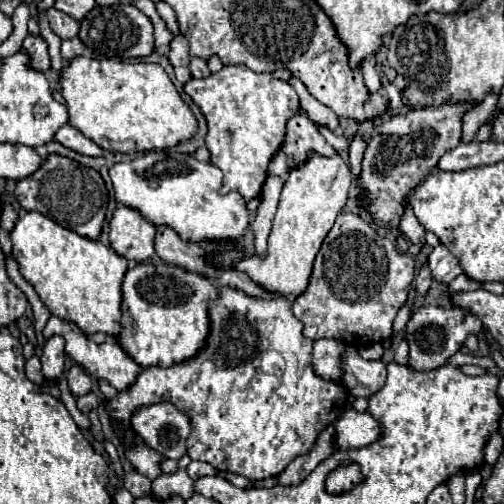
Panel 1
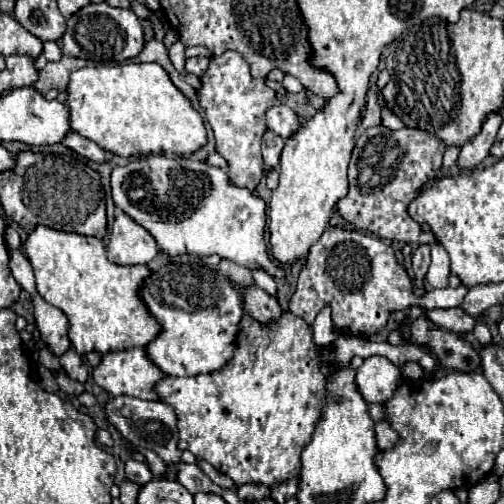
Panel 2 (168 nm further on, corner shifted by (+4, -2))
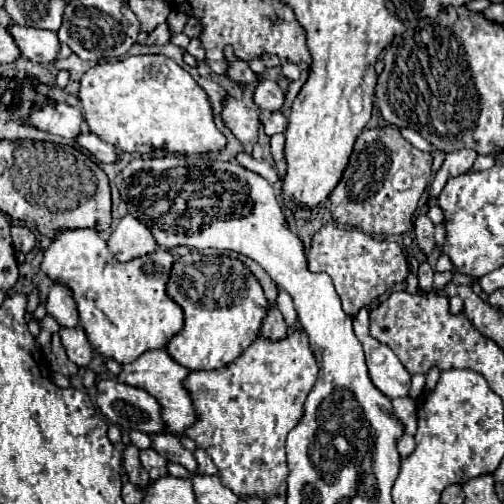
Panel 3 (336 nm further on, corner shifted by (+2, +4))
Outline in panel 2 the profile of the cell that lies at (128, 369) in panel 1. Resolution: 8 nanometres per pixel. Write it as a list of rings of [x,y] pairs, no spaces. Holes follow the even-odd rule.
[[[129,348],[129,350],[113,350],[101,356],[101,362],[97,368],[93,368],[93,380],[97,386],[107,390],[111,396],[135,396],[141,400],[157,400],[157,394],[153,392],[153,386],[157,380],[161,380],[165,374],[147,358],[143,348]]]

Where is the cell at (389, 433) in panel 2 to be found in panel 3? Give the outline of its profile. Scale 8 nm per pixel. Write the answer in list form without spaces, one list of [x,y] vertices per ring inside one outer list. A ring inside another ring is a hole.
[[[405,434],[399,442],[397,442],[397,450],[399,450],[399,454],[401,454],[401,458],[407,458],[413,450],[415,450],[415,440],[413,440],[413,436],[409,436],[409,434]]]

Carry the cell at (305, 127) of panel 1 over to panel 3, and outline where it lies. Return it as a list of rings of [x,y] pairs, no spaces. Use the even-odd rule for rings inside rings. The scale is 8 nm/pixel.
[[[259,80],[255,92],[253,92],[253,100],[261,110],[269,110],[275,112],[283,106],[283,90],[277,86],[277,82],[273,80]]]

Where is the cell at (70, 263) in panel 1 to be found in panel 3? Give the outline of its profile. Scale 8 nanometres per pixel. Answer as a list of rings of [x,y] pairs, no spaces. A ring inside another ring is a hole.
[[[63,230],[47,248],[41,270],[53,280],[63,282],[71,288],[79,310],[79,324],[87,332],[91,346],[105,358],[113,358],[119,364],[129,364],[149,350],[163,350],[167,342],[183,330],[183,310],[169,298],[165,290],[173,262],[175,256],[171,252],[157,248],[151,254],[121,264],[113,258],[107,242],[99,236],[97,230]]]

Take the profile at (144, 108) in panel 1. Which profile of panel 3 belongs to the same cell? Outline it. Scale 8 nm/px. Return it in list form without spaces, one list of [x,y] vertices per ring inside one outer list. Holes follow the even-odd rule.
[[[163,54],[129,56],[117,62],[99,62],[81,78],[79,100],[83,104],[89,130],[107,144],[121,148],[123,152],[153,154],[153,150],[165,150],[169,154],[203,154],[221,152],[227,144],[227,138],[215,126],[207,92],[191,78],[185,68]]]

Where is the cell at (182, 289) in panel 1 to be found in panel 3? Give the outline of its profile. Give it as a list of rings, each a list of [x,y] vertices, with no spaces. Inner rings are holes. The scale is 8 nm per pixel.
[[[189,252],[173,264],[167,292],[185,312],[183,332],[167,344],[167,352],[189,370],[217,370],[241,356],[261,336],[261,322],[269,302],[259,280],[237,258]]]

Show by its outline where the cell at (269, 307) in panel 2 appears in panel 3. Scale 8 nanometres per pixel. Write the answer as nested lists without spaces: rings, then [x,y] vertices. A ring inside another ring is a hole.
[[[275,306],[269,308],[269,314],[267,314],[267,318],[263,320],[261,336],[267,338],[267,340],[281,340],[281,338],[287,336],[287,324],[285,324],[281,312],[279,312]]]

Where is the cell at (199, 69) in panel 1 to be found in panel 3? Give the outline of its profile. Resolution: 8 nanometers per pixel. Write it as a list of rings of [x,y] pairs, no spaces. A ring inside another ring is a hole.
[[[191,38],[189,46],[187,46],[187,52],[197,60],[197,62],[203,62],[205,60],[205,50],[203,50],[203,44],[199,38]]]

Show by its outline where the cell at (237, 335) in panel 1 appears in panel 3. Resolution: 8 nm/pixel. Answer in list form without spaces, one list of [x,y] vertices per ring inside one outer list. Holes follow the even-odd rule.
[[[295,328],[289,330],[287,338],[281,342],[271,342],[259,336],[237,360],[219,370],[201,370],[187,376],[185,388],[195,402],[199,420],[185,430],[185,436],[195,440],[195,444],[199,444],[197,448],[205,450],[213,458],[219,480],[237,496],[257,496],[267,502],[277,494],[285,494],[285,478],[289,474],[285,460],[285,438],[303,416],[303,402],[317,380],[317,372],[319,366],[305,332]]]

